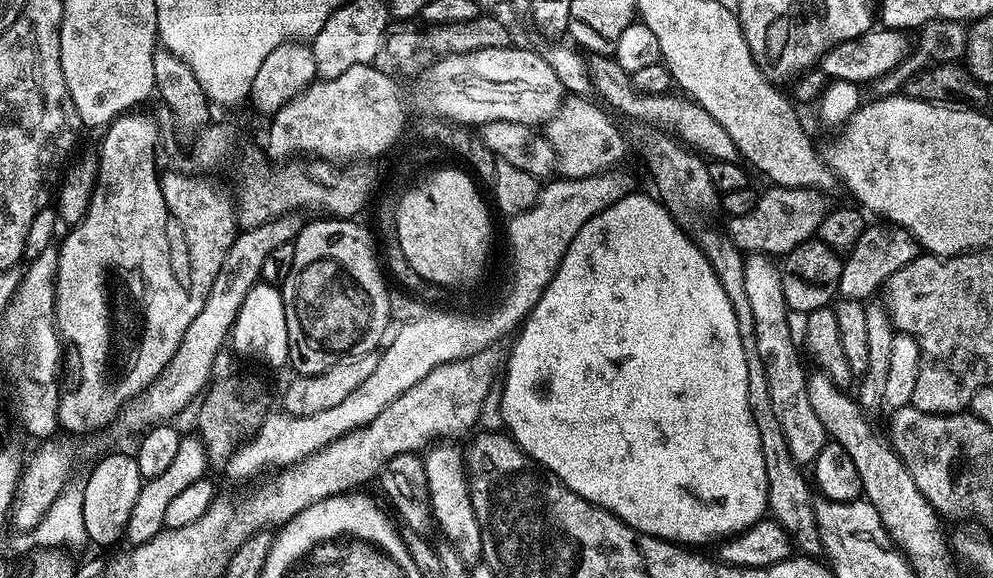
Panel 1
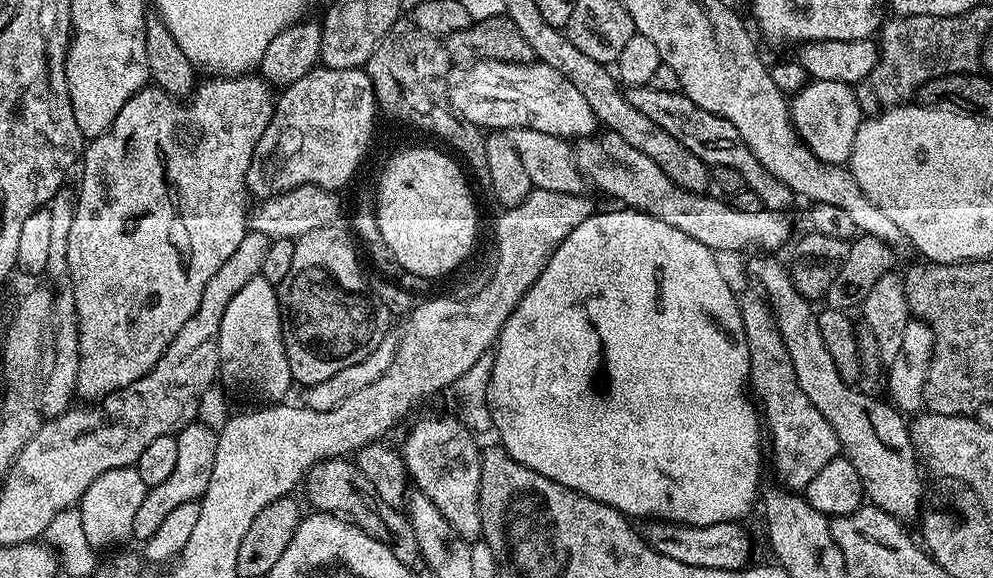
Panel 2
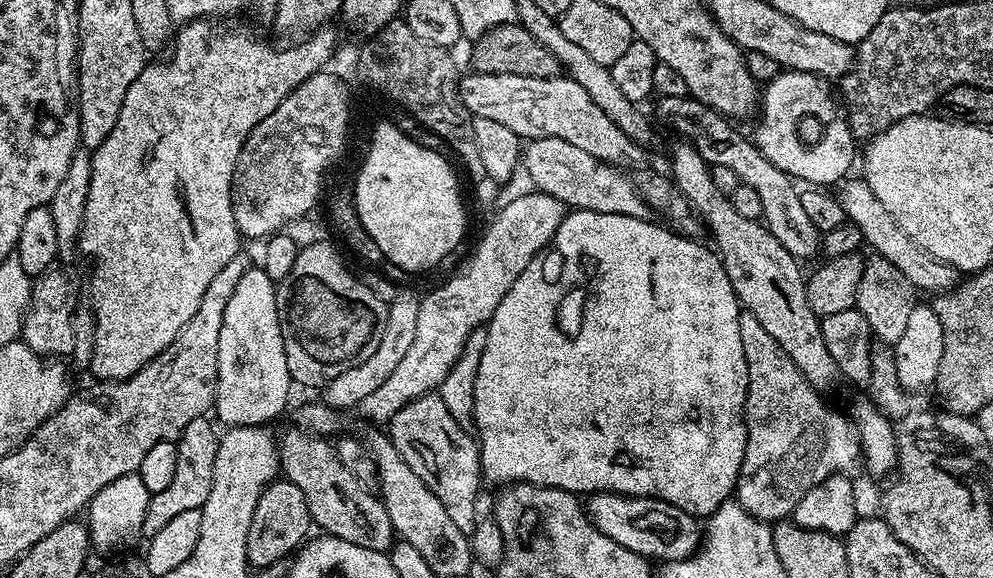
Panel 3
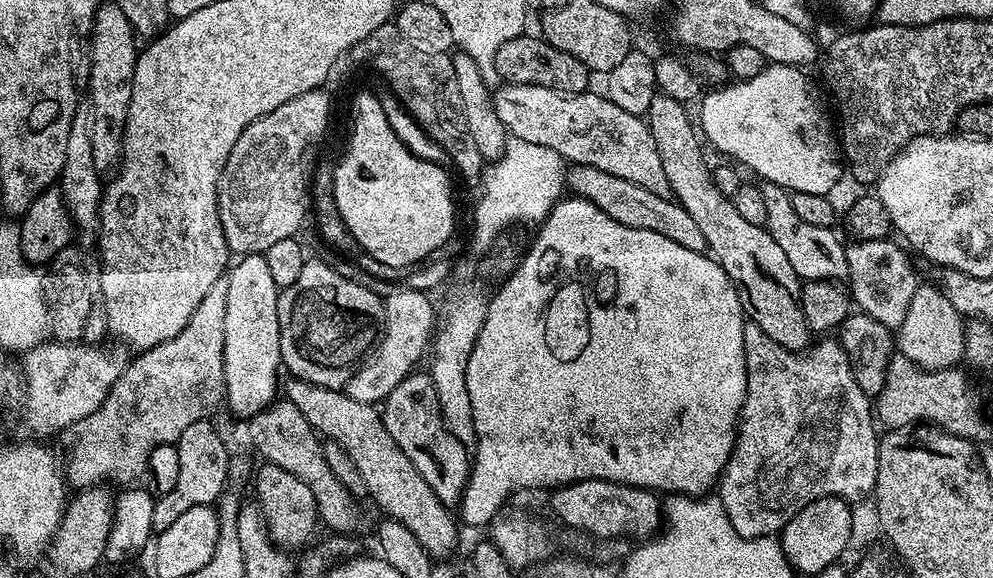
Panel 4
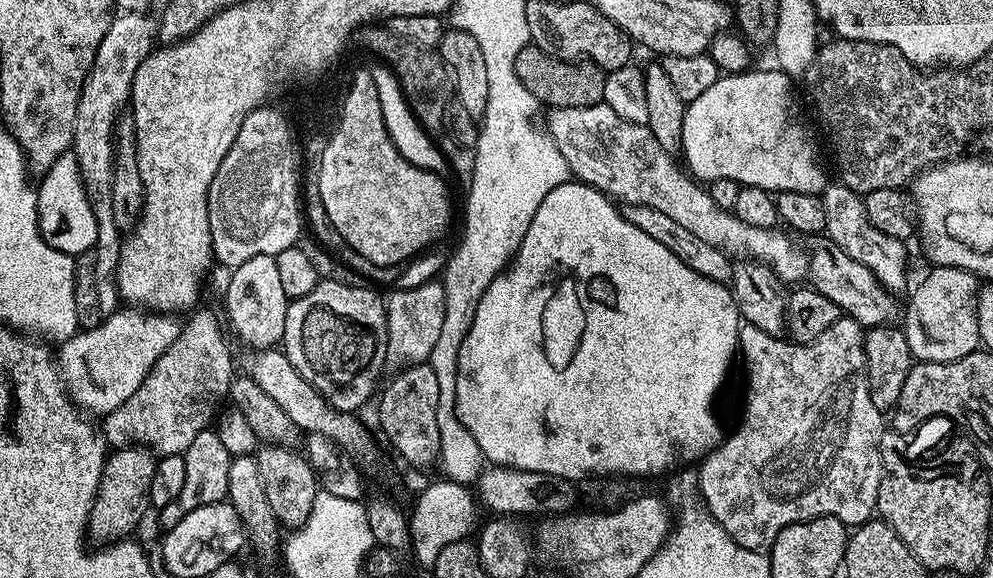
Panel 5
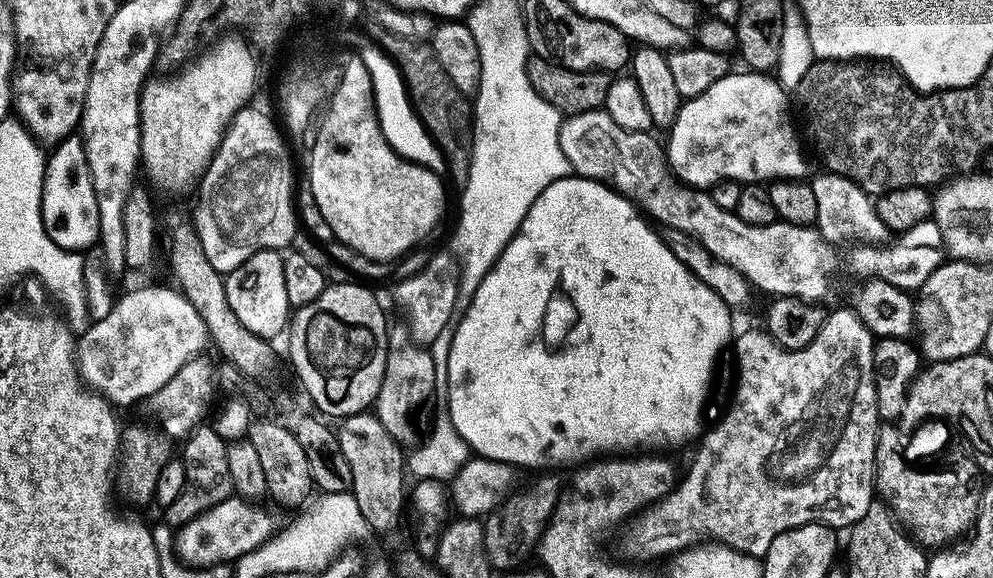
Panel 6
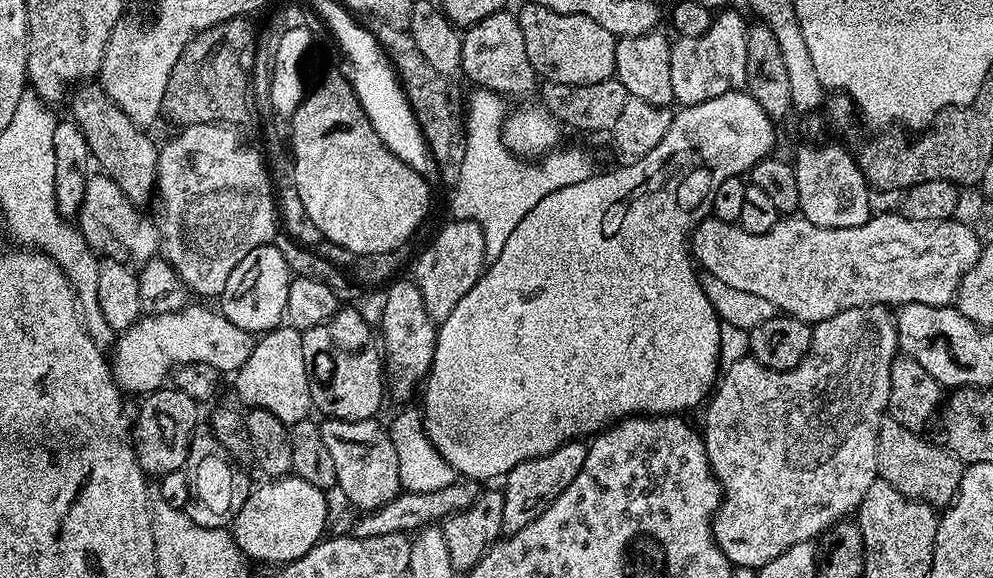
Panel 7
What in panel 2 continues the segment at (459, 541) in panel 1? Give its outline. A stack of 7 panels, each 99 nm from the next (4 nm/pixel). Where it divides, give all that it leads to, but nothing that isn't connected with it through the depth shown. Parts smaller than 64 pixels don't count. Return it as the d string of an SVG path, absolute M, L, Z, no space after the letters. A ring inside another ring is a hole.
M424 416L408 432L404 440L402 455L408 467L411 483L424 493L438 510L442 510L442 518L458 530L464 540L475 542L481 539L482 514L480 513L480 453L481 445L476 445L477 437L463 419L452 416Z

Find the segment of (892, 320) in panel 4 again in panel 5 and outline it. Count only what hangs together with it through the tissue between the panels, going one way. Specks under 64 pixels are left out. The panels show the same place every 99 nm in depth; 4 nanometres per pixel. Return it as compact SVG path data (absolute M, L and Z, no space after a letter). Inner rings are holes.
M833 182L825 187L820 196L822 210L826 212L826 226L824 232L854 262L862 262L866 270L870 270L876 275L876 281L884 287L884 291L889 294L900 294L904 287L907 289L908 284L908 252L905 241L898 238L890 238L890 234L882 234L882 230L875 228L870 222L861 193L850 190L846 185Z

